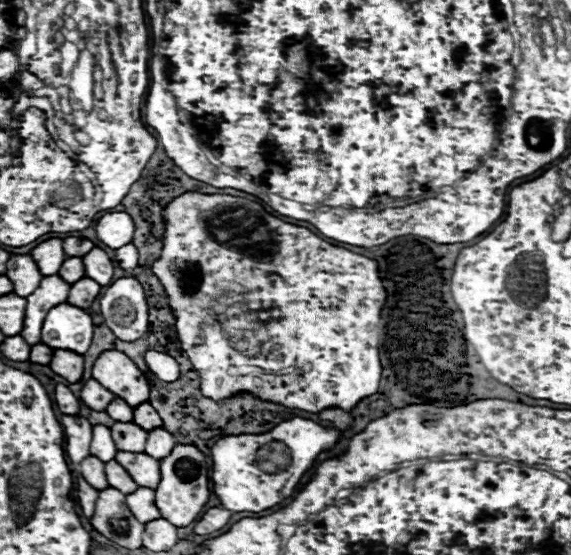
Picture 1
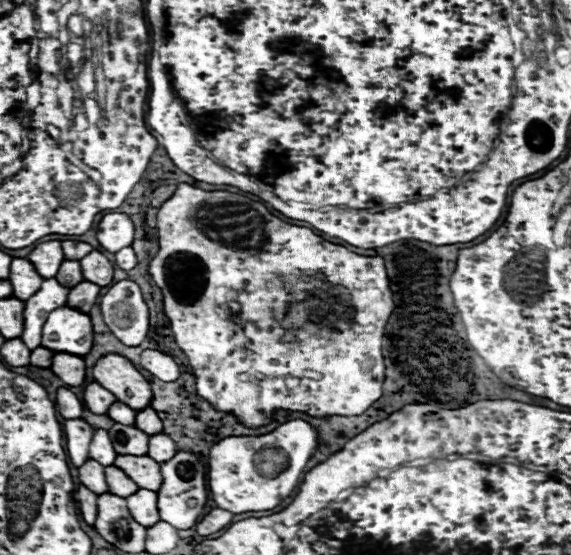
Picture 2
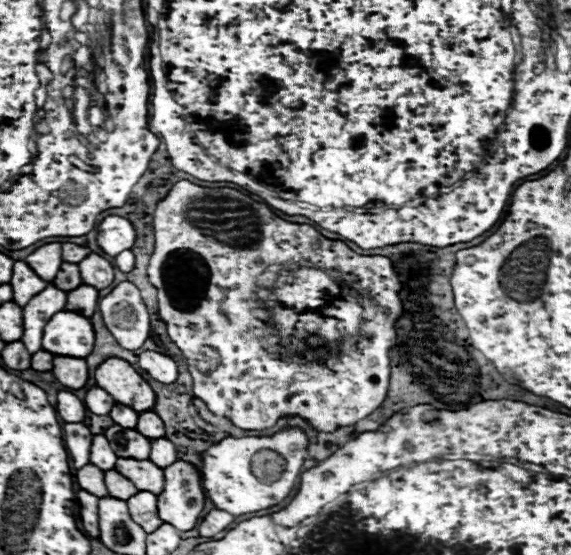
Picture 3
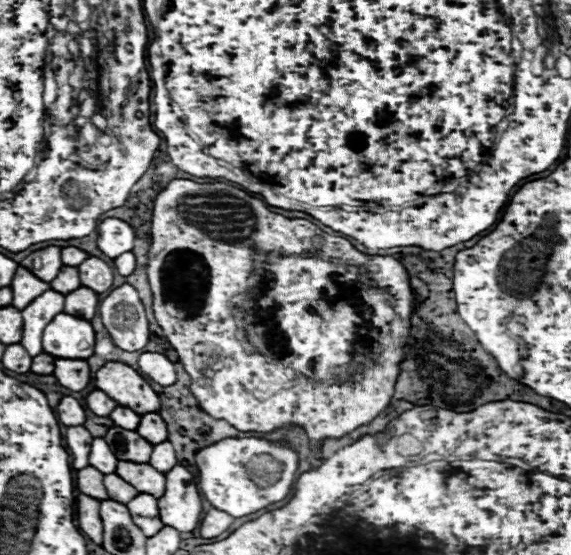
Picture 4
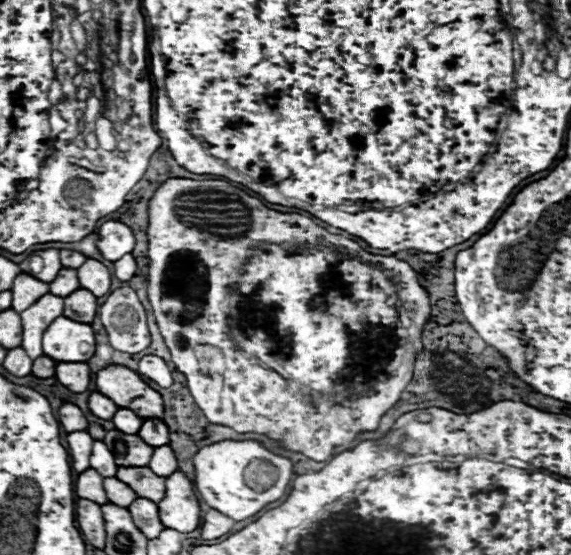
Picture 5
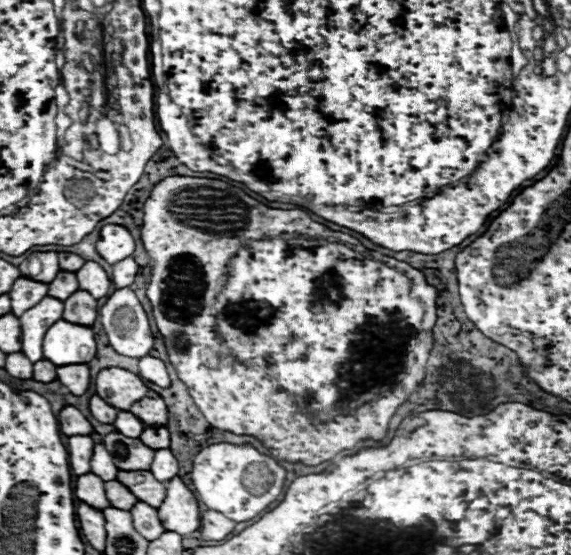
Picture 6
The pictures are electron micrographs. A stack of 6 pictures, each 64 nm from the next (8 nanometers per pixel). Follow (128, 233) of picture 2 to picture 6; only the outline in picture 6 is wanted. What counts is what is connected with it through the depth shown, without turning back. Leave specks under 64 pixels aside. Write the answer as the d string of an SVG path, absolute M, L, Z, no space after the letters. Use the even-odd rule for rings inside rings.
M106 224L100 230L100 240L96 242L96 250L106 262L116 264L118 260L134 254L134 238L124 226Z

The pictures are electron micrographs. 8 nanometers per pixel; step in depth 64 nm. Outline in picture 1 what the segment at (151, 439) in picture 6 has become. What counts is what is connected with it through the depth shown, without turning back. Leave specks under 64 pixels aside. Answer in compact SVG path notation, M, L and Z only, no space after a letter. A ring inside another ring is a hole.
M142 402L142 404L138 404L138 406L134 408L134 418L132 418L132 422L134 422L136 426L142 426L146 432L162 426L162 420L160 420L158 412L156 412L148 402Z

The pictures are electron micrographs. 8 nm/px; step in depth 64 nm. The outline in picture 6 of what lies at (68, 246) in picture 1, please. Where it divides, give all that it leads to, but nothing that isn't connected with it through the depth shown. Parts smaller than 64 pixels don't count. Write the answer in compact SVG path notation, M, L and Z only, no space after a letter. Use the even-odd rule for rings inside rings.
M60 252L58 258L60 258L60 268L62 268L62 270L68 270L68 272L76 272L76 270L80 270L82 264L86 262L82 256L78 256L78 254L70 254L70 252Z

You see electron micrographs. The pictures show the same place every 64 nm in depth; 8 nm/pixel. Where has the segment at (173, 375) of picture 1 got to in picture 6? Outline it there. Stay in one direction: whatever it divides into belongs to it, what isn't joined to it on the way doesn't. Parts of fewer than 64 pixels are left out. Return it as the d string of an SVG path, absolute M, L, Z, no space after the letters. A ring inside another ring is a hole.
M154 356L140 358L140 376L144 380L150 380L150 382L162 386L162 388L170 386L168 370L166 370L166 366L164 366L164 362L160 358L154 358Z

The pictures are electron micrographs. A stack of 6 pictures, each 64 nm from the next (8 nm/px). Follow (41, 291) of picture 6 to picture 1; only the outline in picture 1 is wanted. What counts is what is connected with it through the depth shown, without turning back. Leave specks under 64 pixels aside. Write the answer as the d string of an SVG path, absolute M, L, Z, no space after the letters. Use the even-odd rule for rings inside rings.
M10 254L6 268L6 276L12 280L14 292L22 298L32 294L42 280L42 274L30 254Z

